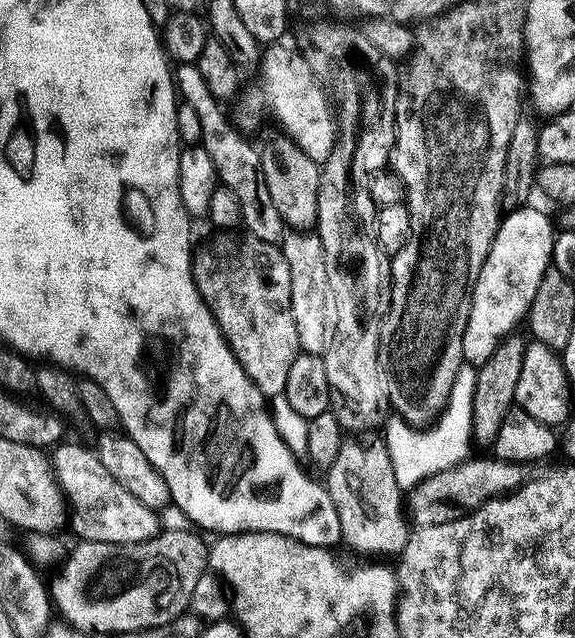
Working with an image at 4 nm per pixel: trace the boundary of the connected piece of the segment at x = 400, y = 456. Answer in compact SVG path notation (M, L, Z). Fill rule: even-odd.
M463 365L458 369L456 380L452 384L450 398L447 399L445 406L442 407L436 421L427 425L425 428L419 428L410 425L405 418L394 416L385 423L385 437L390 438L406 438L402 442L402 447L396 450L396 458L392 464L392 472L401 475L406 469L410 469L412 473L421 475L422 462L418 457L427 458L430 461L430 474L439 474L452 468L459 466L461 462L471 457L472 450L472 396L476 388L476 370L475 367ZM390 437L390 438L389 438ZM410 458L410 459L409 459Z

